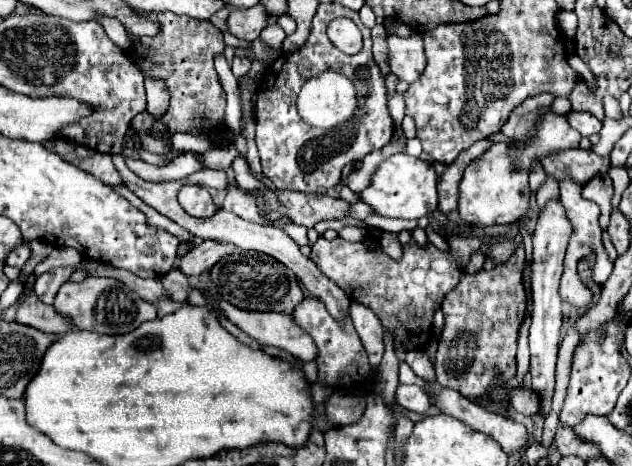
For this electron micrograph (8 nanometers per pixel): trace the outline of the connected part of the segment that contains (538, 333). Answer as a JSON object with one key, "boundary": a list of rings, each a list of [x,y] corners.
{"boundary":[[[552,199],[546,203],[544,209],[540,209],[538,215],[538,223],[536,223],[536,231],[534,231],[534,261],[532,261],[532,323],[530,323],[530,375],[532,375],[532,389],[540,393],[540,397],[548,399],[548,409],[550,409],[550,401],[554,395],[554,369],[556,369],[556,359],[558,359],[558,343],[560,343],[560,329],[562,329],[562,301],[558,295],[558,283],[562,277],[562,263],[564,263],[564,255],[566,255],[566,247],[572,235],[572,225],[568,221],[566,209],[560,203],[560,199]]]}

